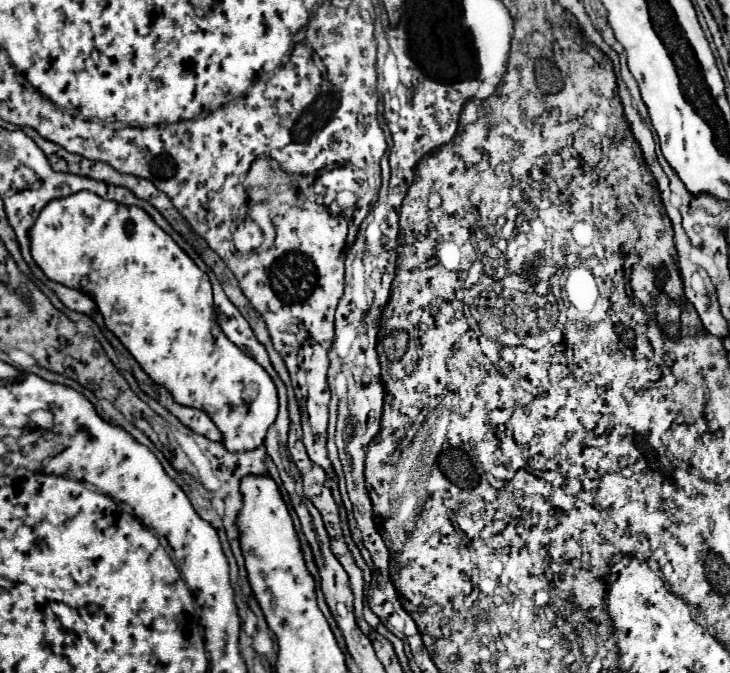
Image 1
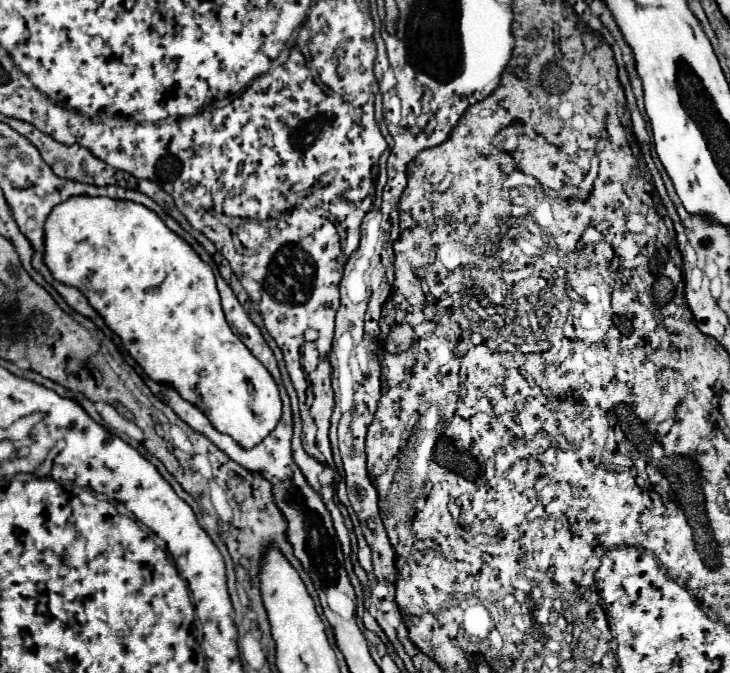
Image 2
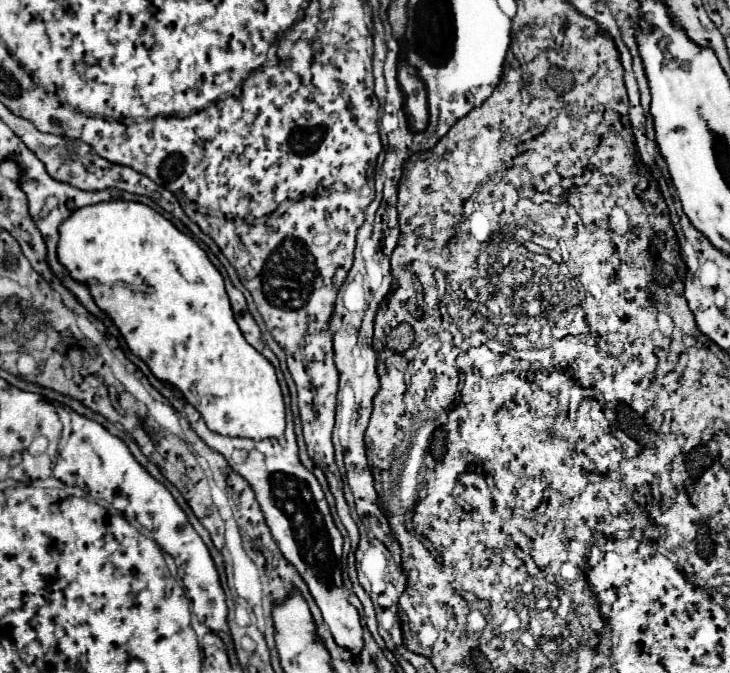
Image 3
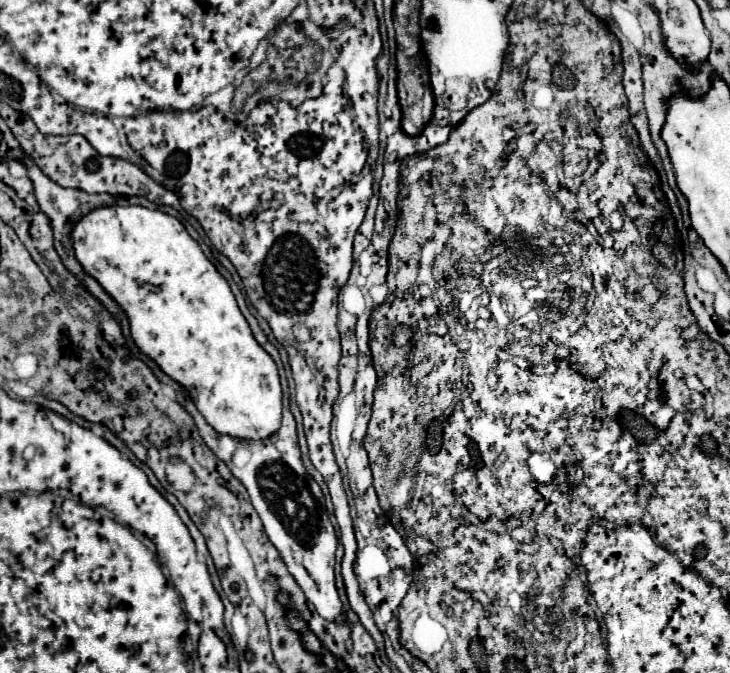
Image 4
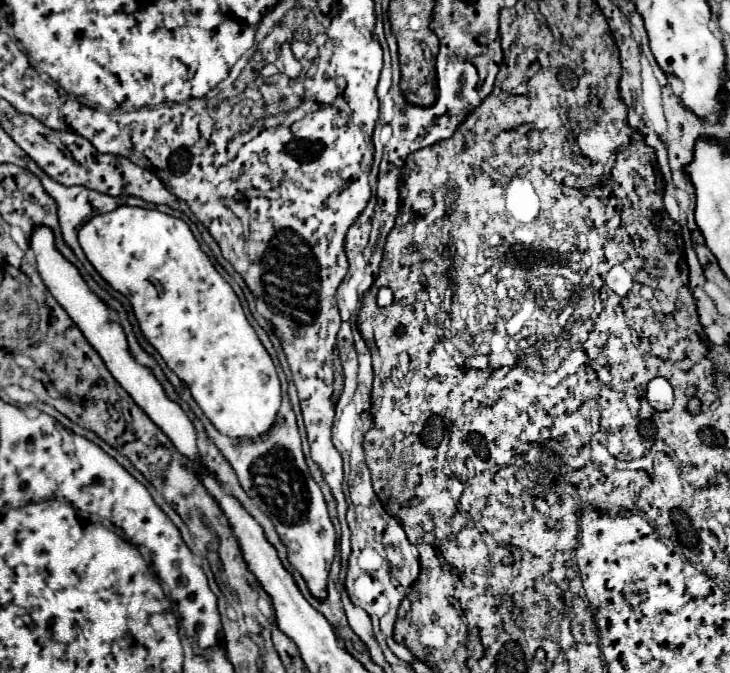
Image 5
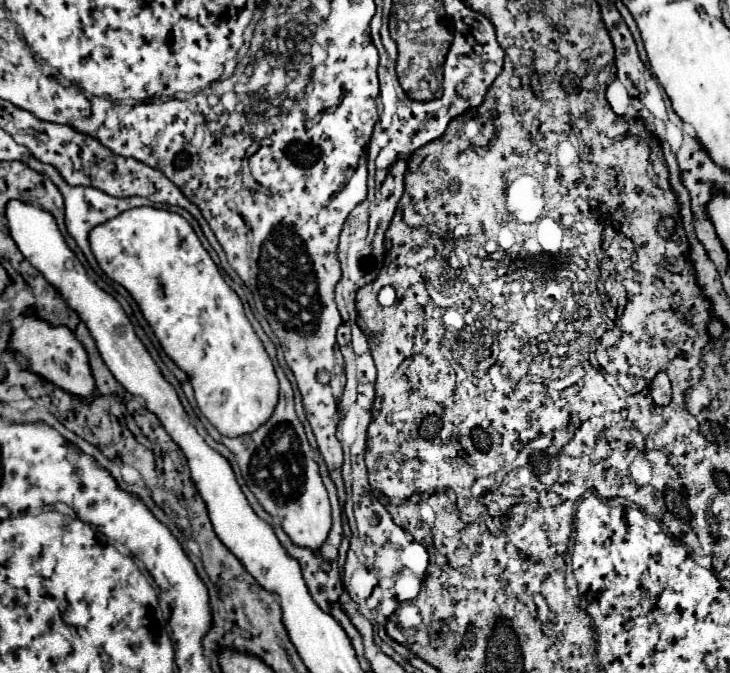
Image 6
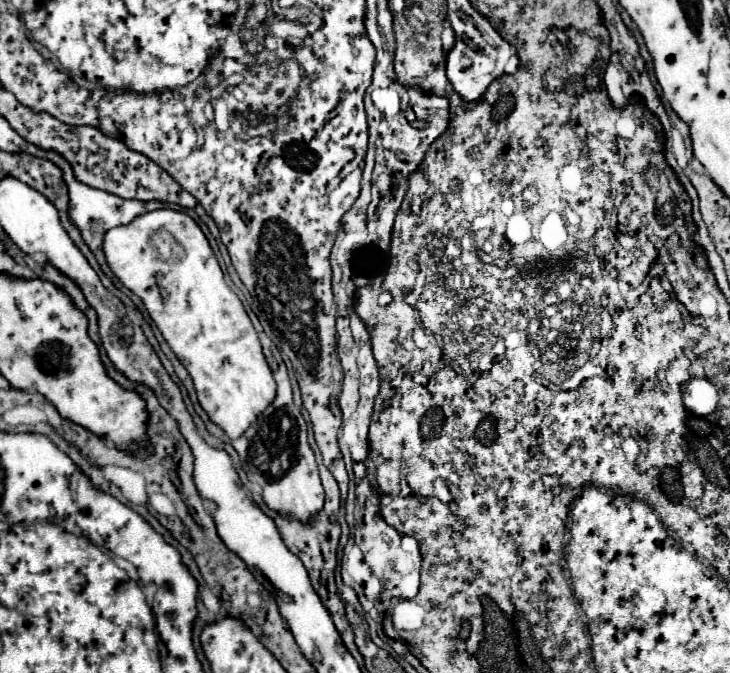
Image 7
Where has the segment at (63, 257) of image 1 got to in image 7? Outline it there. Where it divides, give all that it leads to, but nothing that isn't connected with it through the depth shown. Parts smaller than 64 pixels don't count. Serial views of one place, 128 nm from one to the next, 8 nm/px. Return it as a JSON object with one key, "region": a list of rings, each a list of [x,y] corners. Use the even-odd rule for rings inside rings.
{"region":[[[170,208],[146,212],[124,228],[108,230],[104,236],[104,254],[118,280],[140,296],[164,340],[192,376],[198,400],[210,420],[218,424],[230,440],[240,438],[252,420],[274,400],[276,382],[262,354],[258,334],[240,298],[228,288],[222,268],[200,226],[186,212]]]}

